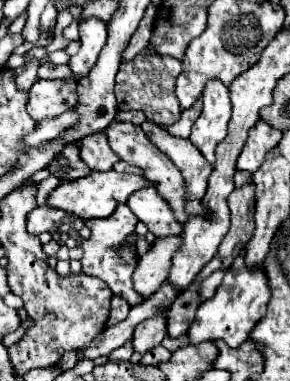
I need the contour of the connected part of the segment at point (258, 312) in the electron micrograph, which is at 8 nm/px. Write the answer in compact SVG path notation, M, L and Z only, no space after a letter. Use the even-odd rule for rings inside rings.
M242 250L240 256L226 270L222 284L216 288L216 294L198 306L196 318L188 330L190 342L200 344L206 340L208 342L224 340L228 346L238 348L242 342L248 340L256 322L266 314L268 300L270 300L270 286L268 286L264 268L262 266L248 268L244 262L244 250Z

